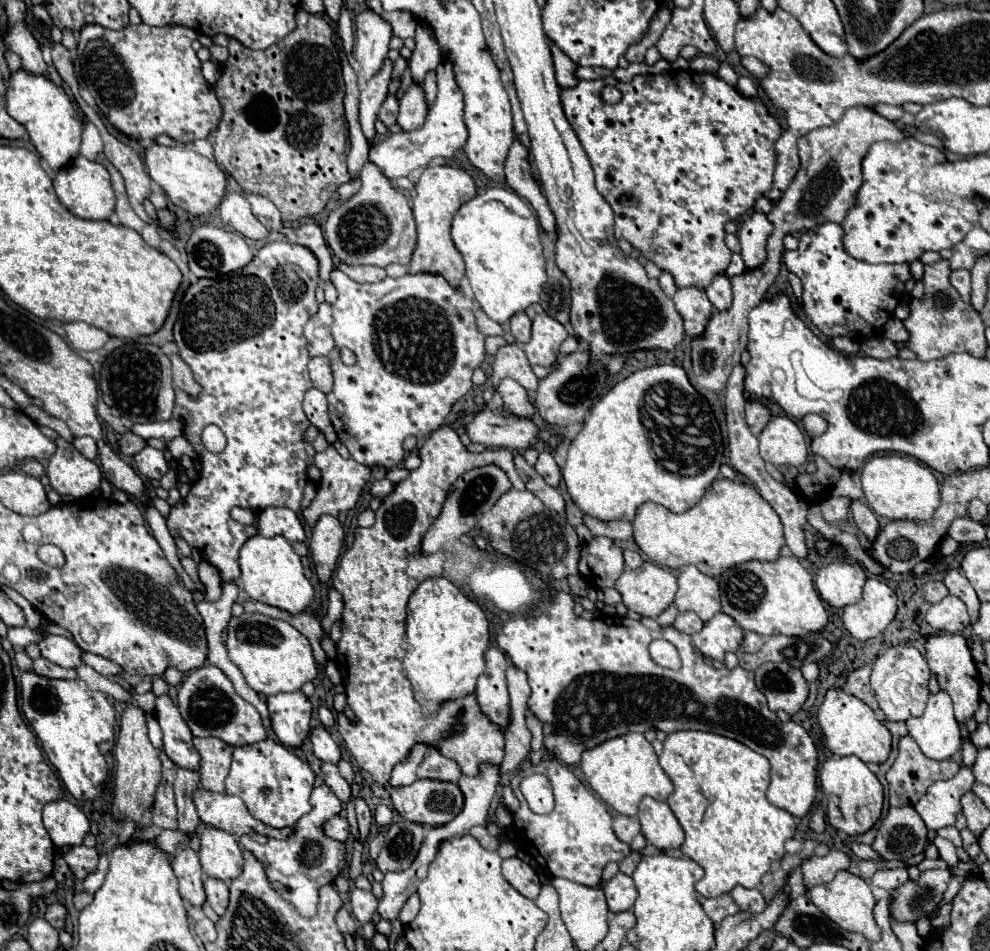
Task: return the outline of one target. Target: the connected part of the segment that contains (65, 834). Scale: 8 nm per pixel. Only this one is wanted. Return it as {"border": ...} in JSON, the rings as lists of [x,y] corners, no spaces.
{"border":[[[56,800],[44,808],[44,826],[56,846],[82,844],[90,832],[88,818],[68,800]]]}

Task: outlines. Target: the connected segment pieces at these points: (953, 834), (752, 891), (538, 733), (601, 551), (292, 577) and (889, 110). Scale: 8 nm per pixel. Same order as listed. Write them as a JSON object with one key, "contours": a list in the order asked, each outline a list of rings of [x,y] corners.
{"contours":[[[[948,826],[948,828],[940,828],[938,830],[938,836],[950,840],[954,846],[962,846],[962,840],[960,840],[960,832],[956,826]]],[[[736,886],[730,896],[734,898],[734,902],[740,906],[740,910],[744,912],[762,912],[766,902],[764,896],[760,894],[760,890],[756,888],[744,888],[744,886]]],[[[526,712],[526,724],[528,730],[532,732],[532,750],[540,750],[542,748],[542,724],[540,720],[536,720],[536,716],[532,716],[532,712]]],[[[592,538],[592,542],[586,544],[580,552],[578,570],[590,586],[602,590],[610,588],[624,570],[622,550],[610,538]]],[[[256,534],[250,540],[246,540],[244,546],[240,548],[240,570],[242,570],[242,576],[240,576],[242,588],[250,598],[258,602],[276,606],[290,614],[300,614],[314,600],[314,590],[302,572],[300,556],[294,552],[290,542],[284,540],[282,536],[264,538]]],[[[878,104],[878,106],[874,106],[874,110],[880,112],[884,118],[888,118],[892,122],[898,120],[904,114],[904,110],[900,106],[888,106],[888,104]]]]}

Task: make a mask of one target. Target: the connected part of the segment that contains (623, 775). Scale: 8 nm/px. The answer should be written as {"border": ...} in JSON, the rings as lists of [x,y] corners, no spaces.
{"border":[[[628,732],[624,736],[606,740],[592,750],[586,750],[582,754],[580,768],[582,768],[584,780],[592,786],[592,790],[616,812],[630,818],[636,816],[638,804],[644,796],[652,796],[654,800],[664,802],[674,790],[672,780],[658,764],[658,756],[652,744],[644,738],[644,734],[638,734],[638,732]]]}

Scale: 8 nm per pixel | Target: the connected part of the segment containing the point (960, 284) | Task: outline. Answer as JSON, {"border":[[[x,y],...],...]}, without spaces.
{"border":[[[952,270],[950,274],[952,286],[960,292],[964,302],[970,302],[970,270]]]}

